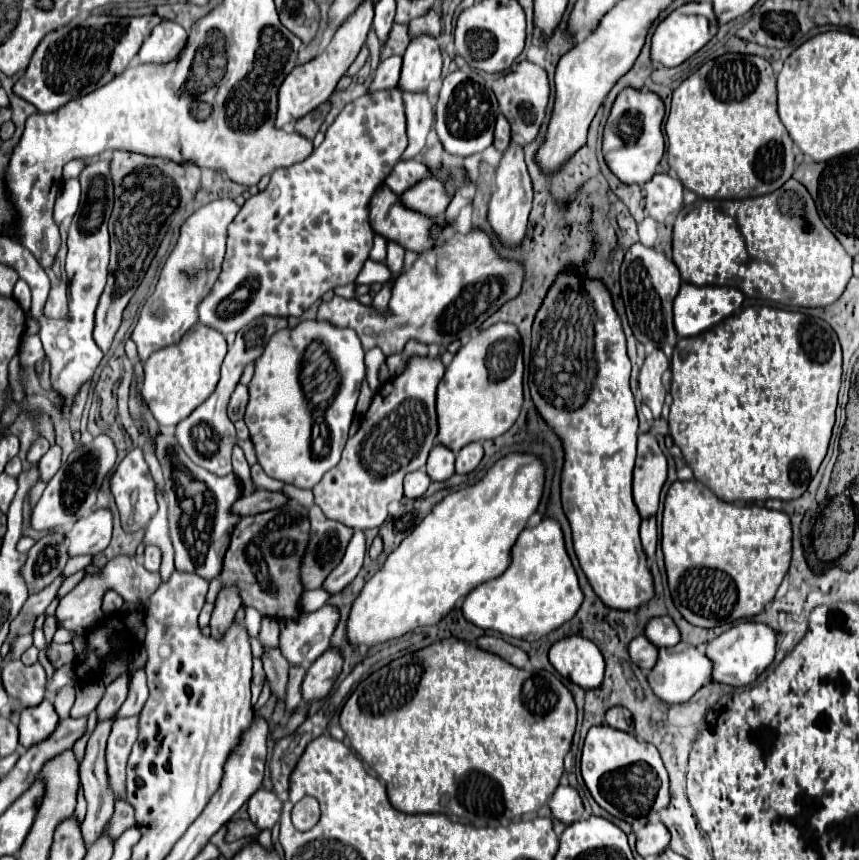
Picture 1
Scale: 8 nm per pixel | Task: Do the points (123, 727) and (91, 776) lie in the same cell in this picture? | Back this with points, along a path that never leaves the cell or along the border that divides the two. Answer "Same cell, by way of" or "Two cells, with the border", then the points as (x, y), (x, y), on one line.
Two cells, with the border (113, 719), (111, 732), (109, 738), (107, 739), (105, 757), (107, 762), (107, 773), (110, 777), (111, 791), (114, 793), (116, 800)

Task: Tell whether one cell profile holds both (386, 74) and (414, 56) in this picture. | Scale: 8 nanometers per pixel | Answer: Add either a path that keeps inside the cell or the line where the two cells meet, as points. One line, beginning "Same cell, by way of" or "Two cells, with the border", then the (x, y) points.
Two cells, with the border (397, 87), (398, 80), (401, 74), (403, 56)

